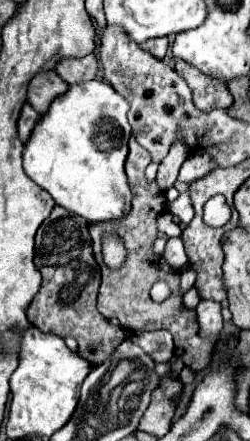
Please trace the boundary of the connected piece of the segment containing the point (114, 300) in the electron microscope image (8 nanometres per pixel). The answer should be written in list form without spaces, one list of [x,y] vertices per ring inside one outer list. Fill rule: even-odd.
[[[132,137],[130,139],[130,153],[128,153],[128,159],[126,159],[126,175],[128,175],[128,183],[130,183],[130,189],[132,189],[132,195],[134,195],[134,201],[132,201],[132,209],[122,217],[122,223],[118,229],[120,237],[124,239],[124,245],[128,249],[128,261],[122,269],[118,271],[110,271],[104,261],[102,261],[102,255],[100,253],[94,253],[98,265],[100,265],[100,271],[102,271],[102,285],[100,285],[100,295],[98,295],[98,311],[106,317],[106,319],[116,319],[120,327],[124,329],[130,329],[130,331],[154,331],[154,329],[166,329],[172,333],[174,337],[174,345],[176,345],[176,355],[182,357],[184,361],[190,363],[190,367],[194,371],[202,369],[204,363],[208,363],[208,357],[210,357],[210,349],[212,345],[218,341],[214,339],[212,343],[204,343],[200,337],[198,337],[198,323],[196,323],[196,315],[194,315],[194,309],[188,309],[188,315],[180,315],[180,313],[186,313],[184,305],[182,305],[182,295],[178,295],[178,283],[180,283],[180,273],[174,275],[174,269],[170,265],[156,265],[162,257],[160,255],[154,255],[150,245],[152,241],[156,239],[156,217],[164,211],[164,205],[166,205],[166,197],[164,193],[160,193],[160,189],[156,187],[156,183],[148,183],[146,177],[144,177],[144,169],[148,167],[150,163],[150,155],[144,147],[140,147],[136,143],[136,139]],[[156,281],[164,281],[168,283],[170,287],[170,297],[162,303],[156,303],[152,301],[150,297],[150,289]],[[196,355],[200,355],[200,359],[196,359],[198,363],[194,365],[190,359],[194,359]]]

